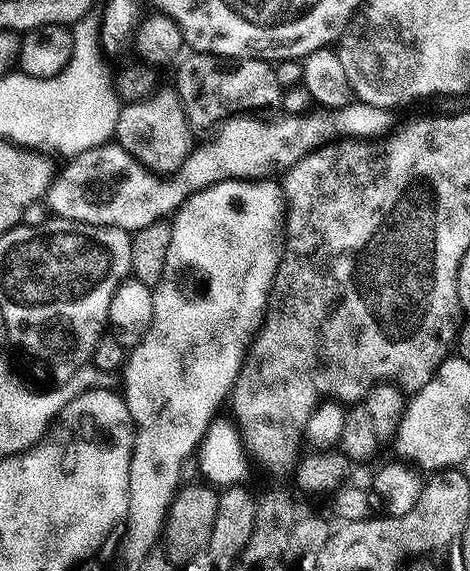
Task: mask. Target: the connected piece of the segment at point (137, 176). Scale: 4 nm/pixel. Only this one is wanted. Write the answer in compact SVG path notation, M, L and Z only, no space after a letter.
M350 101L347 104L342 105L342 107L331 107L328 109L310 109L304 114L286 114L281 113L278 119L265 119L269 117L258 117L253 113L242 113L239 115L234 115L232 119L226 119L224 123L220 124L208 136L210 137L206 143L198 142L194 146L193 150L190 151L189 155L183 161L183 165L175 172L172 172L168 177L162 177L158 172L151 171L149 168L144 167L134 155L127 153L127 149L123 149L116 141L110 141L99 145L98 147L92 147L87 149L83 153L72 156L68 160L69 163L65 168L58 170L53 178L53 182L49 184L49 190L47 192L47 204L48 210L52 212L54 216L58 219L70 219L76 223L90 223L91 225L99 225L100 227L118 227L124 231L134 233L143 229L145 226L149 226L152 223L160 223L166 217L172 216L176 212L178 207L181 207L185 202L190 199L195 193L199 193L203 189L207 189L211 185L215 185L219 181L227 181L228 179L267 179L270 177L280 176L282 173L289 170L290 167L296 165L299 160L305 156L310 155L317 147L324 147L326 143L331 143L339 139L372 139L374 137L381 137L390 130L389 127L389 116L390 112L383 108L373 108L369 104L360 103L358 101Z

